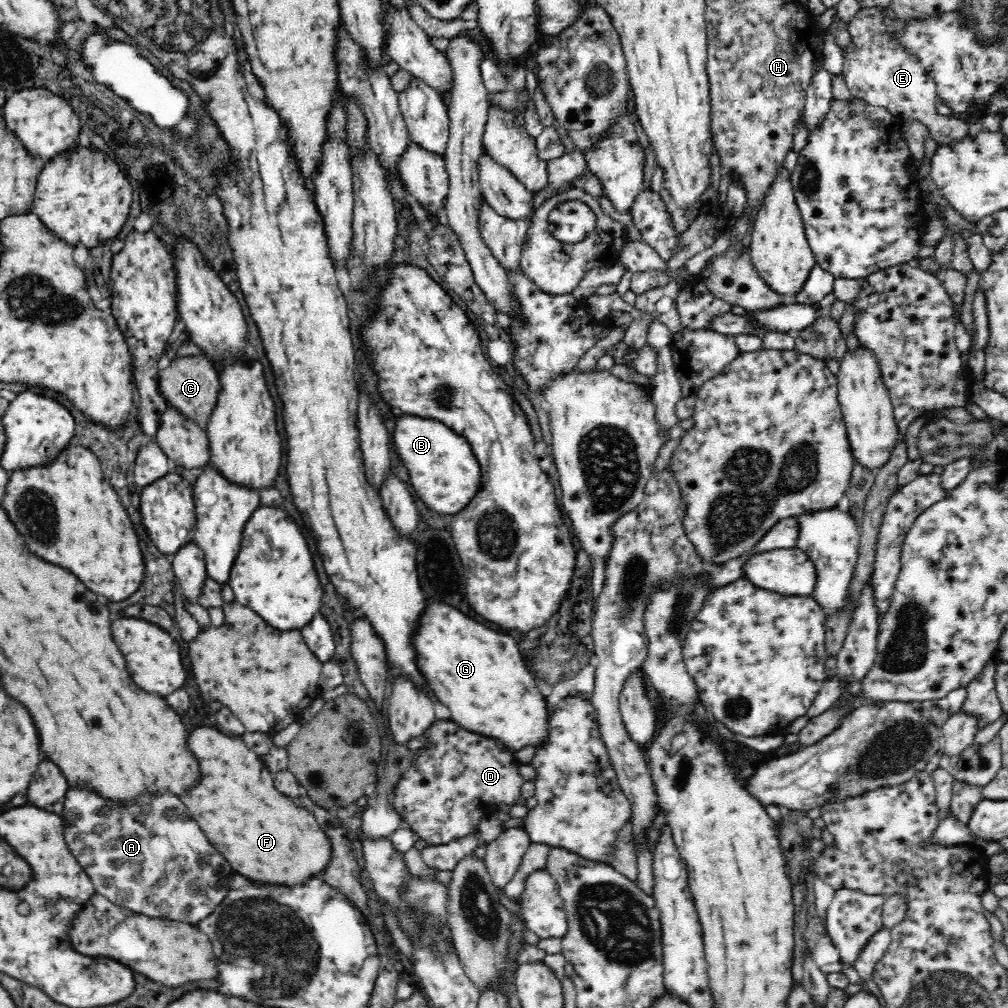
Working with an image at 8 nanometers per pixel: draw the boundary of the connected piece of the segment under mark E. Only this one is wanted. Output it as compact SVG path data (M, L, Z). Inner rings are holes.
M866 7L866 10L858 10L853 15L847 26L852 35L853 47L843 53L843 76L852 96L872 106L884 107L902 118L914 118L922 122L928 130L928 137L935 140L938 146L961 141L968 135L968 119L954 119L949 115L938 114L935 79L924 73L919 58L898 42L896 34L886 32L882 14L884 11L878 7Z

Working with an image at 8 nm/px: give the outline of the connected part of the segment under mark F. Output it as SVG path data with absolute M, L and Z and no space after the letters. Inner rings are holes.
M202 726L190 732L188 746L200 762L202 782L184 796L184 804L188 806L200 828L206 830L216 850L224 854L224 858L238 874L244 874L246 878L252 878L256 882L296 886L296 882L308 882L312 874L318 874L328 866L333 853L328 835L320 829L310 811L302 806L296 806L288 796L280 794L274 788L273 774L268 772L260 756L246 748L243 740L228 738L218 730Z

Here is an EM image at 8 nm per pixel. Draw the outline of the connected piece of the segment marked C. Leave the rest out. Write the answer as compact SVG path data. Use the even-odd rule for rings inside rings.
M177 356L172 362L160 367L158 381L160 392L169 406L179 410L187 419L204 426L206 430L221 389L216 365L208 361L206 356Z

